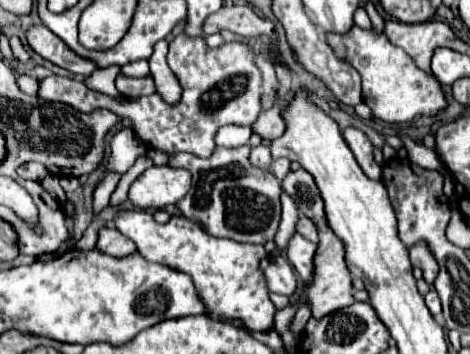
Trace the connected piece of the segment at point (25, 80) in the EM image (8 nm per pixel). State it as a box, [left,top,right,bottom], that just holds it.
[18,75,38,97]

